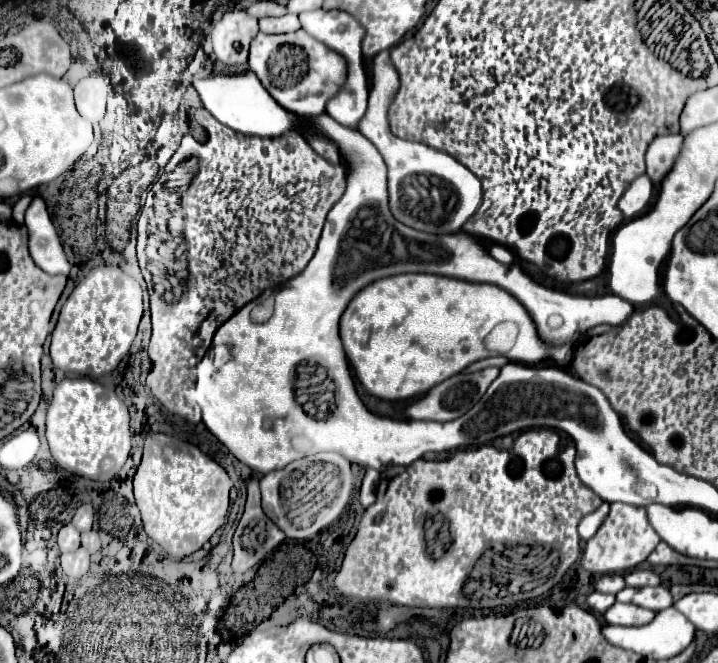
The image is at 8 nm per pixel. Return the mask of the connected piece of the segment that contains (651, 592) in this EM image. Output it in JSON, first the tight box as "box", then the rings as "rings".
{"box":[616,585,672,613],"rings":[[[658,585],[658,587],[642,587],[642,589],[624,587],[622,591],[618,591],[616,599],[620,603],[632,603],[632,605],[650,609],[654,613],[658,613],[658,611],[662,611],[662,609],[672,605],[672,595],[662,585]]]}

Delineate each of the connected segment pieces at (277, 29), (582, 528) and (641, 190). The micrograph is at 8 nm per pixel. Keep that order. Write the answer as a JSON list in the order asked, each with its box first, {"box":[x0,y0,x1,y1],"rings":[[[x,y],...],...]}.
[{"box":[260,15,300,33],"rings":[[[282,15],[282,17],[266,17],[260,19],[260,31],[262,33],[290,33],[300,29],[298,15]]]},{"box":[578,503,609,541],"rings":[[[602,503],[596,511],[592,511],[590,515],[586,515],[586,517],[580,521],[578,533],[580,533],[580,537],[582,537],[584,541],[588,541],[588,539],[592,539],[592,537],[596,535],[596,531],[598,531],[600,525],[604,523],[604,519],[608,517],[609,509],[609,503]]]},{"box":[618,175,653,219],"rings":[[[642,175],[626,189],[618,201],[618,209],[624,213],[624,219],[632,219],[646,210],[652,196],[653,184],[646,175]]]}]

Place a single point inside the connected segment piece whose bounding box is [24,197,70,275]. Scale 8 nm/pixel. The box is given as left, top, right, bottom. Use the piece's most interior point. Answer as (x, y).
(45, 247)

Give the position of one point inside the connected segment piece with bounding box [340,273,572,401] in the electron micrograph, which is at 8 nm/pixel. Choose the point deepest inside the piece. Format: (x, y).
(403, 334)

